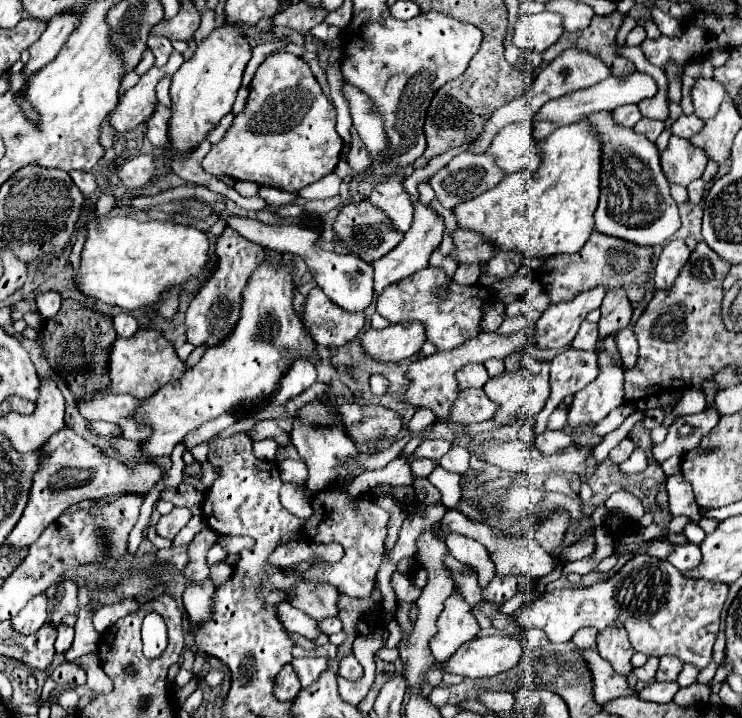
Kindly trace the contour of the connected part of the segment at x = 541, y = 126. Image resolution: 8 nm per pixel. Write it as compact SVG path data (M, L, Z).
M631 72L627 76L621 76L621 78L615 78L615 76L609 76L607 80L599 82L599 84L593 84L589 88L583 88L583 90L577 90L577 92L571 92L567 96L561 96L557 100L551 100L547 102L533 118L535 122L535 134L545 138L549 136L555 128L559 126L567 126L567 124L573 124L573 122L579 122L583 120L585 116L593 114L593 112L601 112L601 110L615 110L617 106L625 106L625 104L639 104L641 100L645 98L653 98L657 94L657 82L643 74L643 72Z

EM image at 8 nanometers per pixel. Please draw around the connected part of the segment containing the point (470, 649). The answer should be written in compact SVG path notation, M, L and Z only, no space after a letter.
M487 636L473 638L461 644L455 656L439 668L441 674L461 674L467 678L483 678L505 672L521 658L521 644L509 636Z

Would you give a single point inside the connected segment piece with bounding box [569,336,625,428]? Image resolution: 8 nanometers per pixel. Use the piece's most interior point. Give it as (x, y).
(596, 400)

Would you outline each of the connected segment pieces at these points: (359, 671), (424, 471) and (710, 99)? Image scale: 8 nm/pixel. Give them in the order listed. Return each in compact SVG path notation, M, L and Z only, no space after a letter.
M353 654L339 660L339 676L347 678L347 680L359 680L363 676L363 666L357 662L357 658Z
M413 460L411 462L411 470L415 476L429 476L433 470L435 470L437 462L435 460Z
M697 78L691 88L691 100L695 106L695 116L701 120L713 118L723 102L725 88L713 78Z

